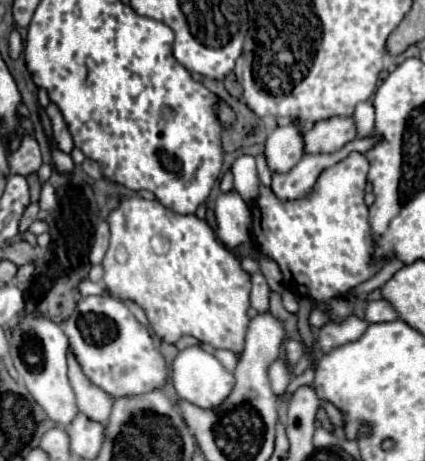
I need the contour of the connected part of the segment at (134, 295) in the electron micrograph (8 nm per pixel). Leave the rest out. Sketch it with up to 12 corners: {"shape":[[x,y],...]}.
{"shape":[[122,198],[104,284],[168,344],[244,350],[250,276],[206,220]]}

